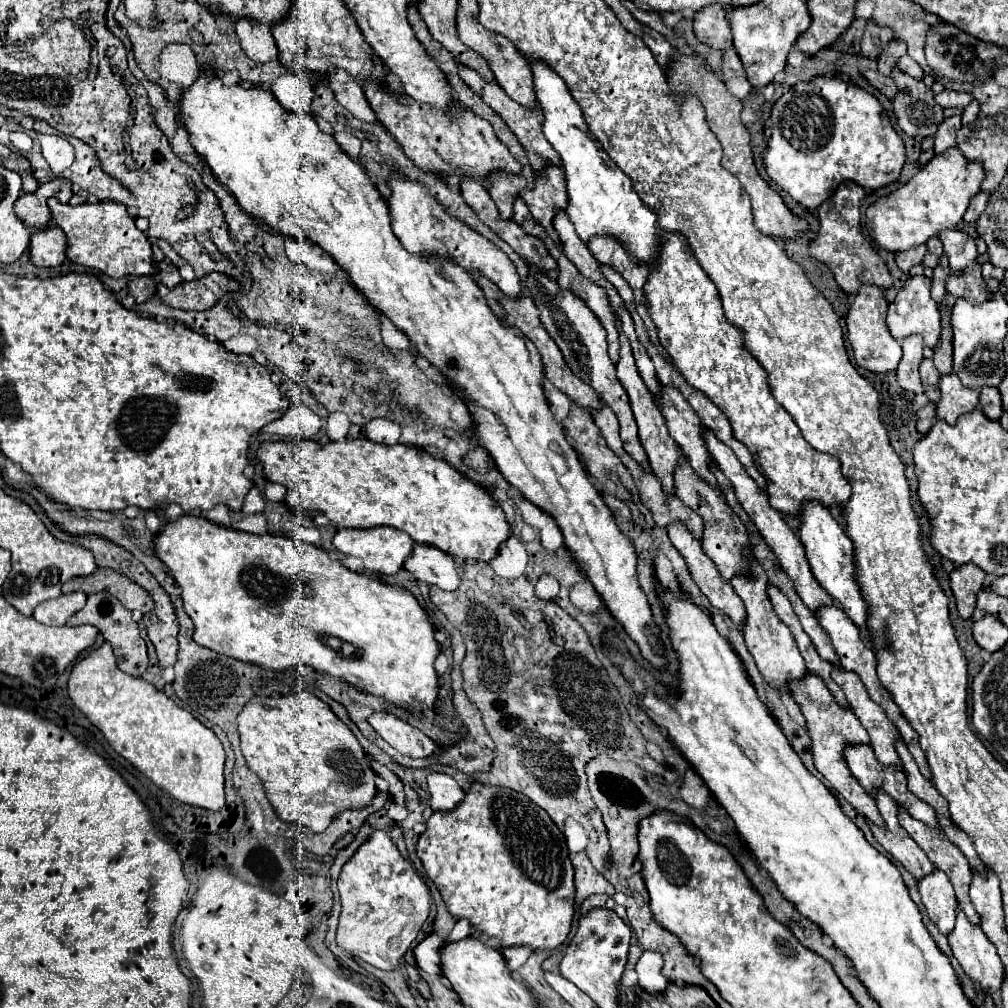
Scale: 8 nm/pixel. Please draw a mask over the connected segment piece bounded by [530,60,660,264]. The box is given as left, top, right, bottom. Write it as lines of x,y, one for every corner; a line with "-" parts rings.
532,60
530,68
534,74
536,100
544,112
542,132
562,158
562,170
568,182
566,214
578,236
588,242
594,234
612,234
614,238
622,240
636,260
652,264
660,246
660,228
656,228
656,216
638,198
628,176
624,176
624,172
602,150
600,142
590,134
580,106
574,102
562,78
550,70
544,60

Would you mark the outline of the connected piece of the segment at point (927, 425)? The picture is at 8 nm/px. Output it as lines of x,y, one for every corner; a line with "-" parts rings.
930,402
926,408
922,408
922,410
918,412
916,428
918,428
918,432
920,432
922,436
926,436
928,430
934,426
934,422
936,422
936,408
934,408
934,404

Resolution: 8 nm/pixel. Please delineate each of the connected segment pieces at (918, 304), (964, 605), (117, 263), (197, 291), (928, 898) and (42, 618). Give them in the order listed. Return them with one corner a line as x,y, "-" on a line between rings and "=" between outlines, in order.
916,276
916,278
908,278
904,288
898,292
896,300
888,306
888,318
886,324
890,328
890,334
900,342
906,336
912,334
920,334
924,338
924,344
934,348
938,338
940,338
940,312
938,312
938,304
932,300
930,296
930,278
926,276
=
964,564
950,574
950,586
956,596
958,612
964,620
972,618
976,608
976,594
984,586
986,572
980,570
976,564
=
48,198
52,222
66,234
66,258
76,264
96,268
110,278
122,276
148,276
156,268
152,264
152,246
142,230
136,228
134,218
118,202
84,202
78,206
62,204
58,198
=
210,272
192,282
180,282
174,288
166,288
164,284
160,284
156,294
164,304
172,308
208,310
222,298
222,294
234,290
234,282
236,280
226,274
=
934,868
932,874
920,878
918,890
930,920
936,922
942,934
948,934
956,918
956,896
950,876
944,874
940,868
=
72,592
72,594
60,594
58,598
46,600
36,606
34,618
42,624
52,624
52,626
64,626
66,620
76,614
86,602
86,596
82,592

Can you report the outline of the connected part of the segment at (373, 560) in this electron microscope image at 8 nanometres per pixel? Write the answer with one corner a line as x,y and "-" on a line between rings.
374,526
374,528
340,528
332,540
334,548
344,552
346,556
356,556
364,562
366,570
380,572
380,574
396,574
406,556
412,552
412,538
402,530
390,526

